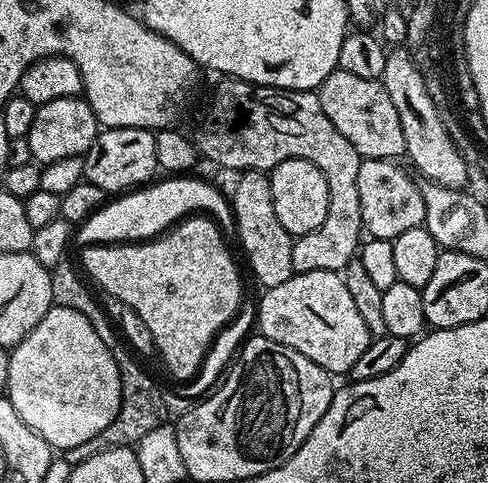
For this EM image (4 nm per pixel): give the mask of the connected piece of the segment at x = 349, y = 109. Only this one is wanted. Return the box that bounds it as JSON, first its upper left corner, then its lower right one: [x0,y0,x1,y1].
[316,68,405,160]

